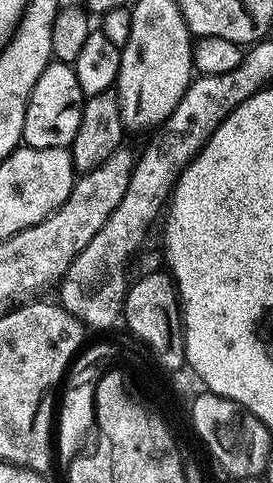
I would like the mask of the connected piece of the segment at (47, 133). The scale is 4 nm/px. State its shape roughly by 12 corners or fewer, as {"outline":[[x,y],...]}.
{"outline":[[51,62],[28,98],[22,144],[69,149],[84,97],[69,63]]}

